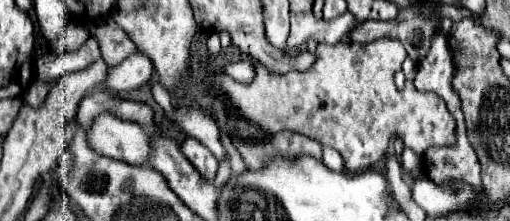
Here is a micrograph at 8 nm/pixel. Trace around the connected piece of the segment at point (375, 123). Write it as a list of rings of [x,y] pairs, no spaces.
[[[382,38],[370,44],[318,44],[316,56],[316,62],[306,72],[270,74],[258,64],[252,84],[234,82],[228,74],[214,76],[212,82],[230,98],[242,116],[256,122],[268,134],[292,130],[338,150],[344,158],[344,172],[348,174],[378,170],[390,138],[398,132],[405,146],[418,154],[430,146],[454,142],[454,118],[442,98],[430,92],[418,92],[414,86],[406,86],[404,92],[396,90],[394,74],[404,62],[402,42]]]

